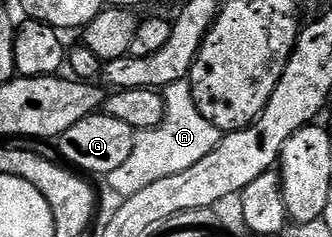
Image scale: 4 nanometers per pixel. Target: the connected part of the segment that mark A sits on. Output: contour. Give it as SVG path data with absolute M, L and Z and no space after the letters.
M189 80L177 81L162 91L163 117L153 129L137 130L134 134L132 154L128 159L106 175L109 187L119 196L128 198L146 186L168 177L188 171L192 163L200 163L208 151L212 151L222 140L224 134L217 129L200 111L194 102Z

